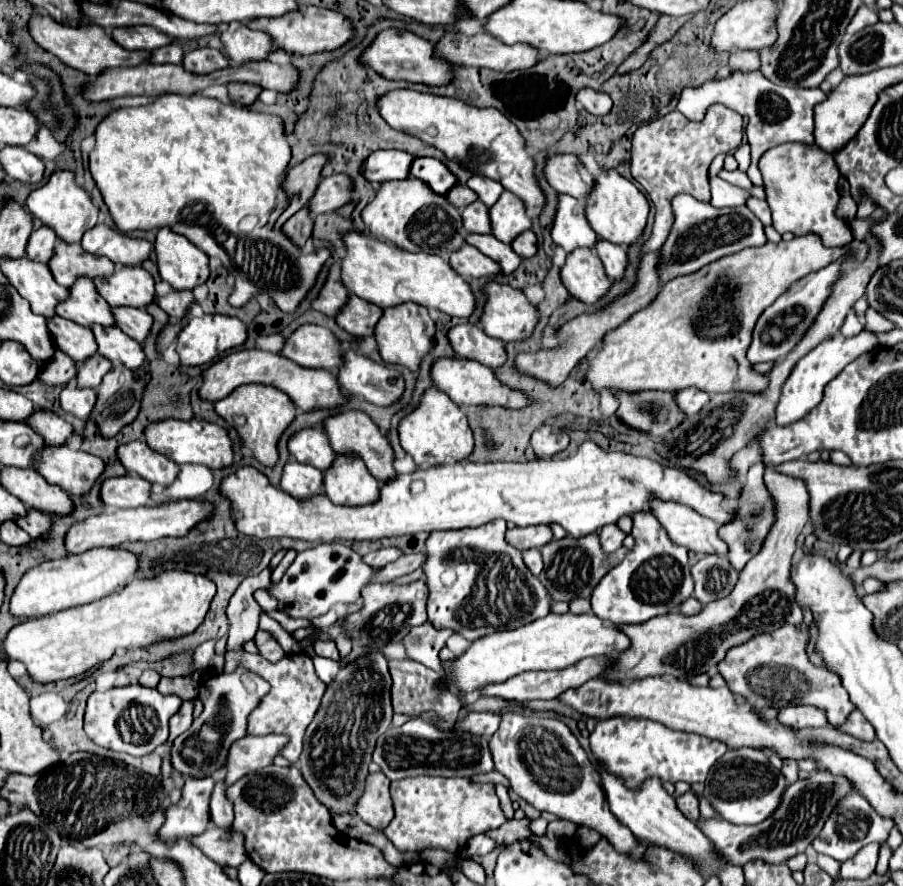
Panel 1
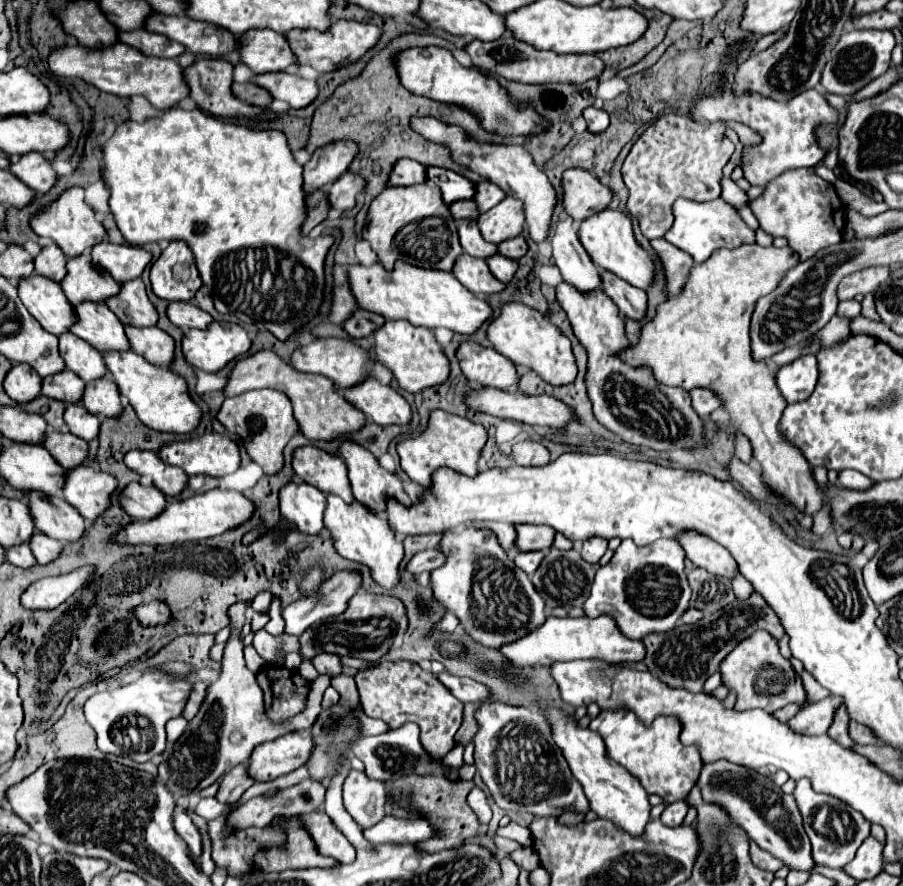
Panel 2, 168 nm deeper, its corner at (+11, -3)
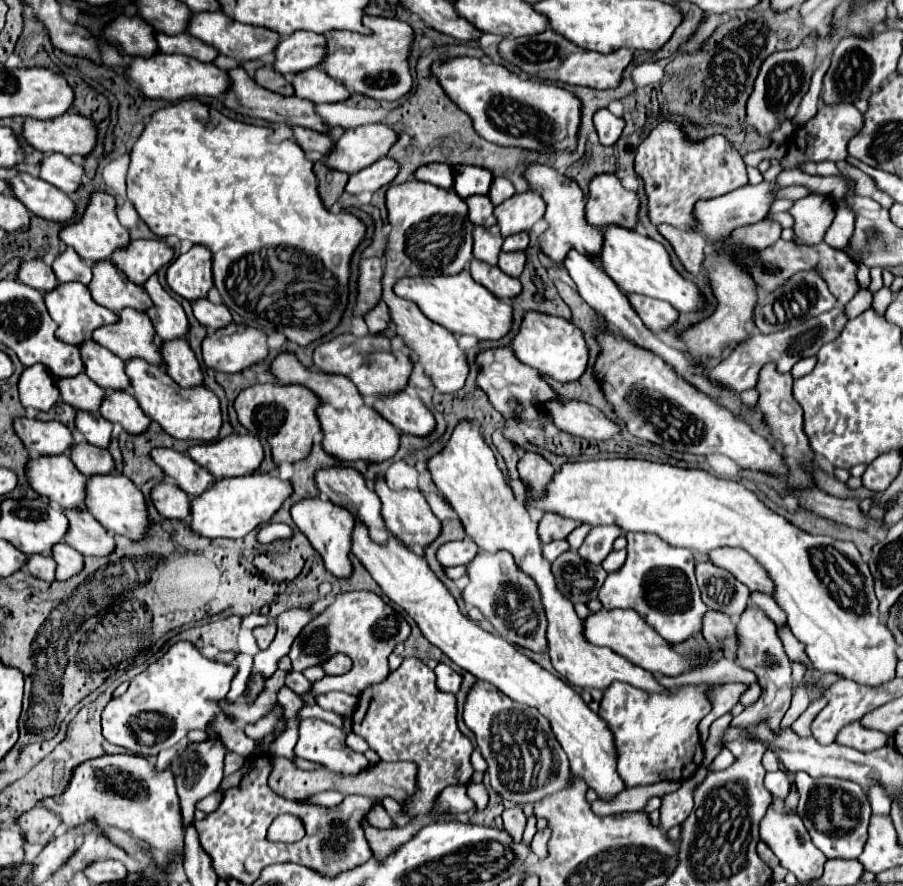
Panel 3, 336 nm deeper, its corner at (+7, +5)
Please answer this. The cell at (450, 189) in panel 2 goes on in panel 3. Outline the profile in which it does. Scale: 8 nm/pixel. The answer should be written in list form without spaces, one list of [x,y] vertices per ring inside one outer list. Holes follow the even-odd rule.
[[[456,165],[456,183],[454,183],[454,191],[466,199],[472,195],[488,195],[490,185],[492,185],[492,173],[488,173],[488,169],[480,169],[480,167],[468,167],[468,165]]]

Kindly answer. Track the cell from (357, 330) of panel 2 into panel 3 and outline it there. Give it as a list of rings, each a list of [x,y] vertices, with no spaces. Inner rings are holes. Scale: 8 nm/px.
[[[380,301],[364,319],[368,323],[370,333],[382,333],[390,325],[390,309],[384,301]]]

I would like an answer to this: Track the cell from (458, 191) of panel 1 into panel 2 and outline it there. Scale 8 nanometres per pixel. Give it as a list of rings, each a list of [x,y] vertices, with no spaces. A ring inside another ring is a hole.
[[[472,199],[454,201],[454,205],[450,207],[450,213],[454,219],[476,219],[478,217],[478,209]]]

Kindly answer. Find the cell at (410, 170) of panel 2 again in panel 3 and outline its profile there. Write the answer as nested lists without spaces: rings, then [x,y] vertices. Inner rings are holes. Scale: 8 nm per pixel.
[[[432,163],[432,165],[420,167],[416,171],[416,179],[432,183],[432,185],[442,187],[442,189],[452,189],[452,185],[454,185],[454,181],[452,181],[452,167],[446,165],[446,163]]]

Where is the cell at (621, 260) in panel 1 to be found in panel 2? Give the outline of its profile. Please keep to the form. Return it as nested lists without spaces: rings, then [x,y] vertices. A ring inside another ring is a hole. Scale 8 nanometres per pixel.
[[[602,269],[602,289],[604,293],[618,305],[622,315],[628,315],[632,319],[642,319],[646,313],[646,293],[642,289],[636,289],[634,285],[624,283],[624,279],[608,273]]]

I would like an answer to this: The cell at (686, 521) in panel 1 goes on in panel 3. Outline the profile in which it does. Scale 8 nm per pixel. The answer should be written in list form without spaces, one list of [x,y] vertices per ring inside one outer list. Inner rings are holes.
[[[736,547],[714,549],[714,551],[710,551],[710,559],[718,567],[730,571],[750,591],[774,595],[774,585],[768,577],[768,573],[762,569],[762,565],[756,559],[752,559],[748,553],[744,553],[744,549],[736,549]]]

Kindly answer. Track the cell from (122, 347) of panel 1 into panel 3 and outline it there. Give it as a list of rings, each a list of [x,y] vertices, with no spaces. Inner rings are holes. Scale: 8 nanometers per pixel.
[[[132,359],[126,365],[126,373],[132,381],[132,393],[136,401],[140,403],[142,411],[156,421],[168,435],[176,439],[192,439],[192,441],[202,441],[210,443],[218,437],[220,427],[222,427],[222,413],[220,413],[220,403],[218,397],[206,389],[206,387],[196,387],[196,389],[184,389],[168,377],[168,373],[156,365],[150,365],[142,359]]]

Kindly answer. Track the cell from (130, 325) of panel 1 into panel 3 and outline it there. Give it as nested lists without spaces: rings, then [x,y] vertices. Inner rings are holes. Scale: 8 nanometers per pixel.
[[[184,339],[166,341],[162,345],[162,357],[166,363],[168,375],[180,385],[180,387],[200,387],[202,383],[202,369],[200,363],[190,349],[190,345]]]

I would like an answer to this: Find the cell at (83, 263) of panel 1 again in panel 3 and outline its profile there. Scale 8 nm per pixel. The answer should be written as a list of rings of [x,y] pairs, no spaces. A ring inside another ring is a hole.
[[[102,261],[92,267],[94,279],[88,285],[92,299],[100,305],[120,313],[122,309],[130,307],[136,311],[146,311],[152,307],[152,299],[144,293],[144,287],[128,281],[120,269],[116,269],[110,261]]]

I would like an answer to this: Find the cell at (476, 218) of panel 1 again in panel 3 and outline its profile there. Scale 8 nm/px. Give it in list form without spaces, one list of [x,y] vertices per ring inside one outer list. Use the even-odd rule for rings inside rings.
[[[476,227],[474,229],[474,257],[488,265],[498,263],[498,255],[502,251],[502,235],[500,229],[494,227]]]

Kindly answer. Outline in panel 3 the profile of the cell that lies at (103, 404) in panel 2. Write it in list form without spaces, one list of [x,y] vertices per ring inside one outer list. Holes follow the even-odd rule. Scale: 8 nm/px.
[[[106,391],[106,397],[100,405],[100,415],[112,423],[120,423],[132,435],[144,433],[144,429],[148,429],[152,423],[136,399],[126,391]]]

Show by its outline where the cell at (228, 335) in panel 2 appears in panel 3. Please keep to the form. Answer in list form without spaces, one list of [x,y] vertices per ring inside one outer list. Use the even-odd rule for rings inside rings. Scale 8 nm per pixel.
[[[230,323],[202,341],[206,367],[222,373],[240,373],[268,357],[266,335],[254,327]]]

